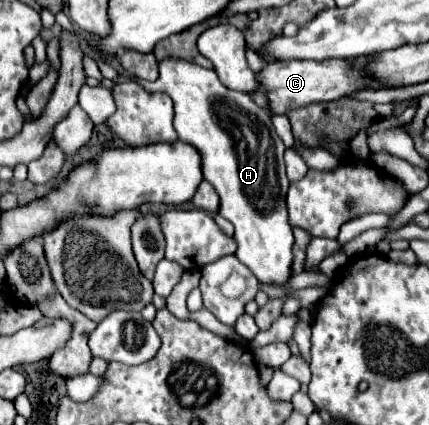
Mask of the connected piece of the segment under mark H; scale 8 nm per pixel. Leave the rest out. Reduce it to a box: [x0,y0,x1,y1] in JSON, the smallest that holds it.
[138,60,292,286]

